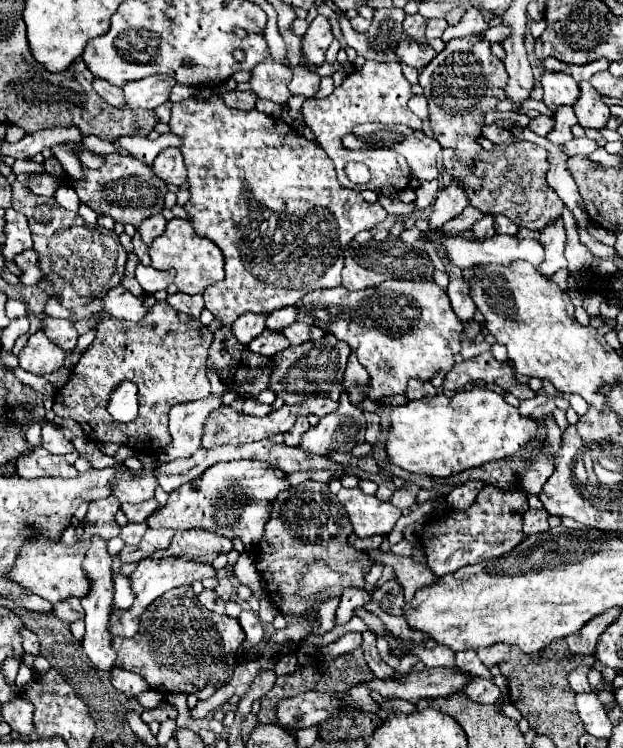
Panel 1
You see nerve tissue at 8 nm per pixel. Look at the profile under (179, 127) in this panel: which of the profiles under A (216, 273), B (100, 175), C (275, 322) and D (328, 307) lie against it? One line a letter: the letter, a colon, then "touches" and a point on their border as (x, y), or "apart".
A: touches (217, 246)
B: apart
C: touches (280, 308)
D: touches (315, 289)

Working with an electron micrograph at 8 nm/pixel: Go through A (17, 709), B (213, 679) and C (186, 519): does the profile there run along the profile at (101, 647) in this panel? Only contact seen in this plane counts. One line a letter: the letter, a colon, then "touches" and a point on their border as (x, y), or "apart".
A: apart
B: touches (113, 650)
C: apart

